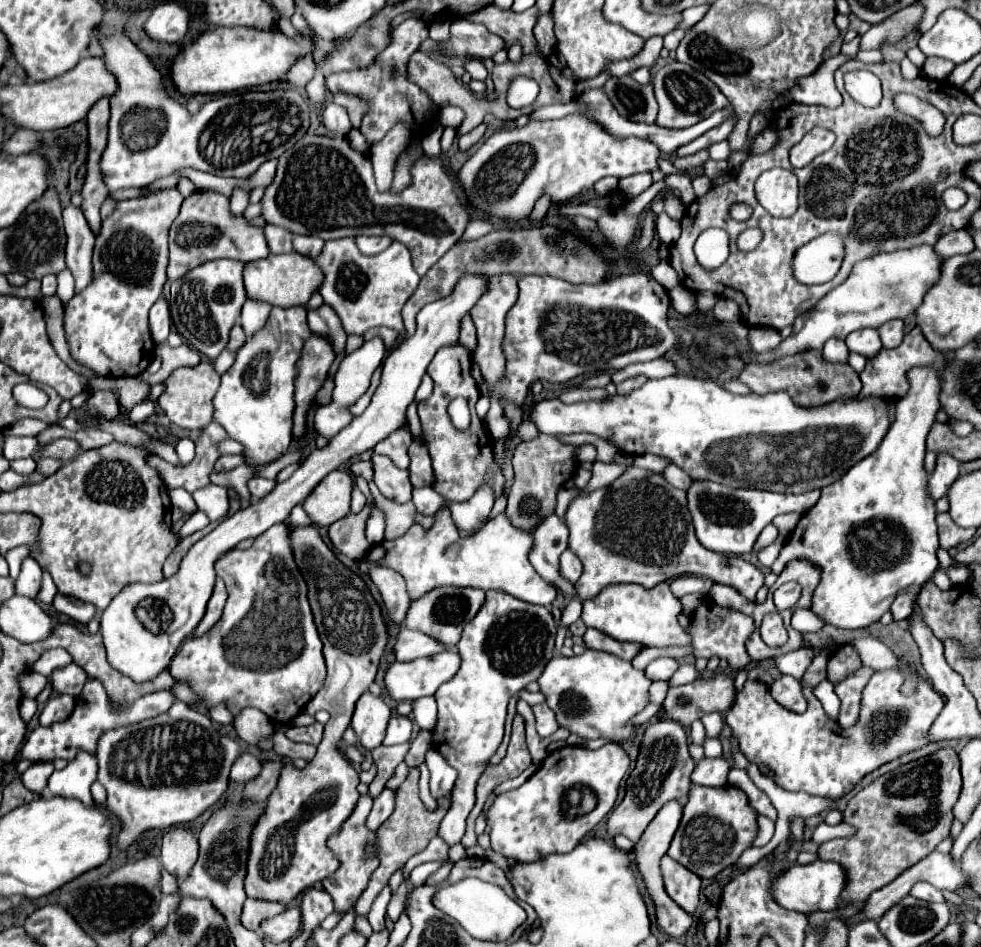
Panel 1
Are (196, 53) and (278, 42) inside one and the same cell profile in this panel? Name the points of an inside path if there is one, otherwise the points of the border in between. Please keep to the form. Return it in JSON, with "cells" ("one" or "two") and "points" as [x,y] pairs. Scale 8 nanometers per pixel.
{"cells":"one","points":[[255,61]]}

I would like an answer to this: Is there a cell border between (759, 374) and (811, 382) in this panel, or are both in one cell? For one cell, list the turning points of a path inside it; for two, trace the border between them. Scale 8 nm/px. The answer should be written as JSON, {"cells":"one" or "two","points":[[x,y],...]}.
{"cells":"one","points":[[785,380]]}

